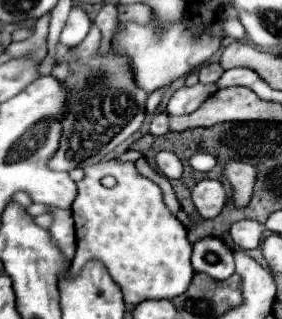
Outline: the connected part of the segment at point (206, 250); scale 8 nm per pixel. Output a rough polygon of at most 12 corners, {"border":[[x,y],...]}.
{"border":[[221,238],[193,244],[191,264],[215,280],[235,272],[233,250]]}

